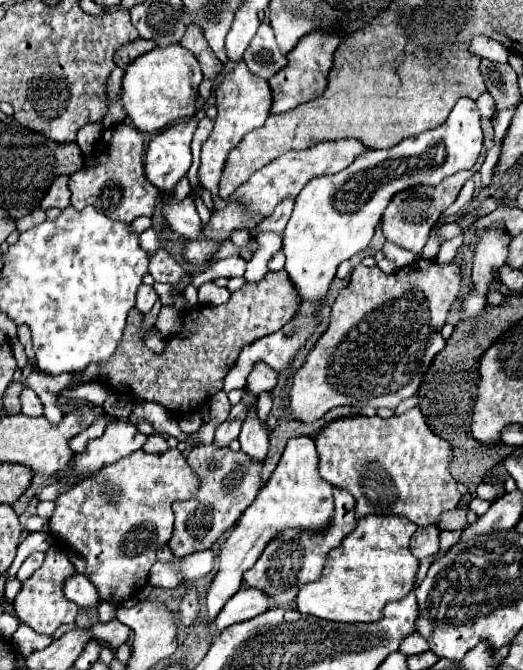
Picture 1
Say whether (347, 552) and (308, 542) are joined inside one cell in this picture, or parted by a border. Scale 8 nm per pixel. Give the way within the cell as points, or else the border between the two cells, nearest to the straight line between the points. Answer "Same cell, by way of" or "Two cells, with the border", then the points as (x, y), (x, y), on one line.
Two cells, with the border (294, 605), (300, 587), (320, 578), (330, 551), (339, 547), (342, 541), (354, 531), (357, 527), (357, 519)

